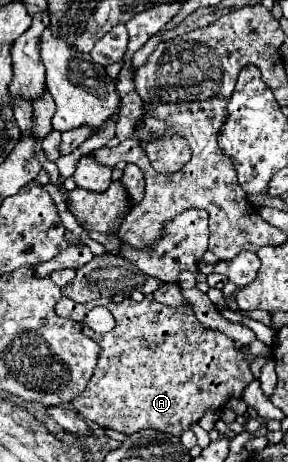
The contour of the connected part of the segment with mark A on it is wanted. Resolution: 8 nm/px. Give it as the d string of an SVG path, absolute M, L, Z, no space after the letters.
M145 296L143 302L125 298L121 304L115 304L111 298L99 298L89 304L77 304L69 298L61 298L55 304L55 314L71 318L73 322L83 322L85 314L95 306L105 306L113 314L115 328L109 334L95 334L87 326L81 326L81 332L101 346L97 366L87 384L87 390L71 400L73 408L85 420L97 422L99 426L107 426L125 434L135 434L151 428L179 438L185 430L197 424L207 410L225 408L225 404L231 398L239 398L245 386L253 382L253 374L249 370L249 358L235 348L235 342L229 336L203 326L195 318L191 304L165 306L149 296Z

